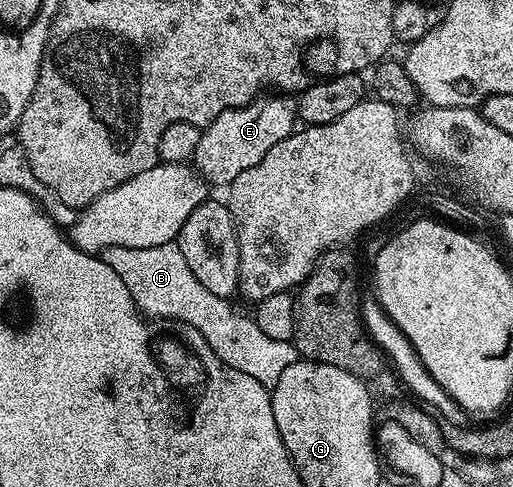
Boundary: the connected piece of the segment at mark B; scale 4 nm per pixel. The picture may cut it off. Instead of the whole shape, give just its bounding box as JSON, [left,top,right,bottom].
[103,242,299,388]

